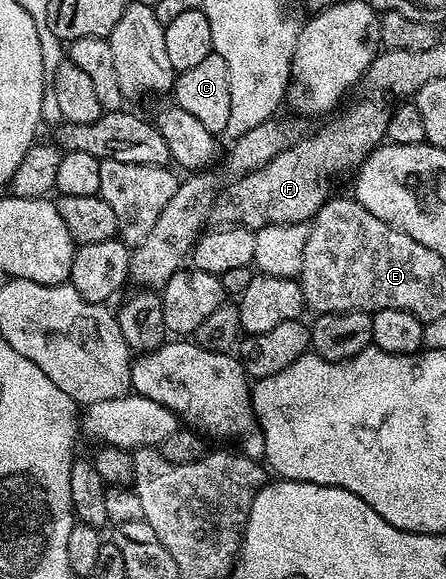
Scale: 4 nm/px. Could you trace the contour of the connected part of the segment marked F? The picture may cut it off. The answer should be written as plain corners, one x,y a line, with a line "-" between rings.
380,101
358,102
349,109
348,113
336,118
317,133
301,137
299,143
274,155
274,159
270,159
262,167
229,180
216,197
212,208
212,217
220,220
217,222
221,226
240,225
243,229
253,231
267,225
298,225
311,222
316,212
330,200
330,192
328,193
327,189
328,180
338,176
339,173
346,172
348,168
351,170
353,167
359,167
364,158
385,140
388,114
389,110
384,109
384,105

